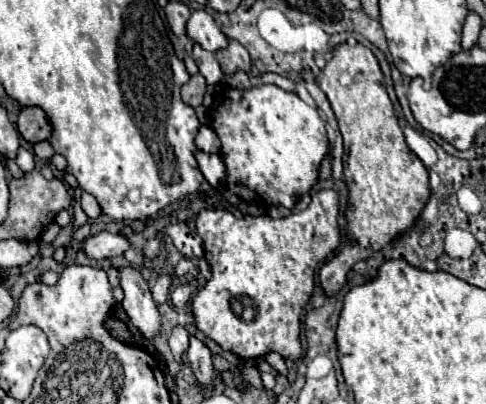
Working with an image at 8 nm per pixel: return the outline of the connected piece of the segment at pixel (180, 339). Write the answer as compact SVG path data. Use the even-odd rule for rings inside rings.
M174 327L168 343L176 357L182 357L188 351L188 339L190 339L190 333L184 327Z

